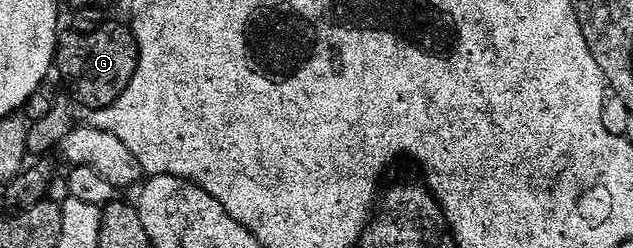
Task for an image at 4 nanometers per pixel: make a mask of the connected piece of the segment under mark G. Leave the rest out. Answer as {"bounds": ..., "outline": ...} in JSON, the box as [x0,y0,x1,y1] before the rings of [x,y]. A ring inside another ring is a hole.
{"bounds":[56,22,139,112],"outline":[[[108,22],[88,32],[66,29],[66,34],[64,31],[57,39],[56,73],[61,73],[62,80],[74,94],[72,97],[78,103],[81,101],[89,112],[100,112],[108,106],[116,106],[127,84],[131,84],[139,64],[139,44],[132,29],[128,25]]]}

